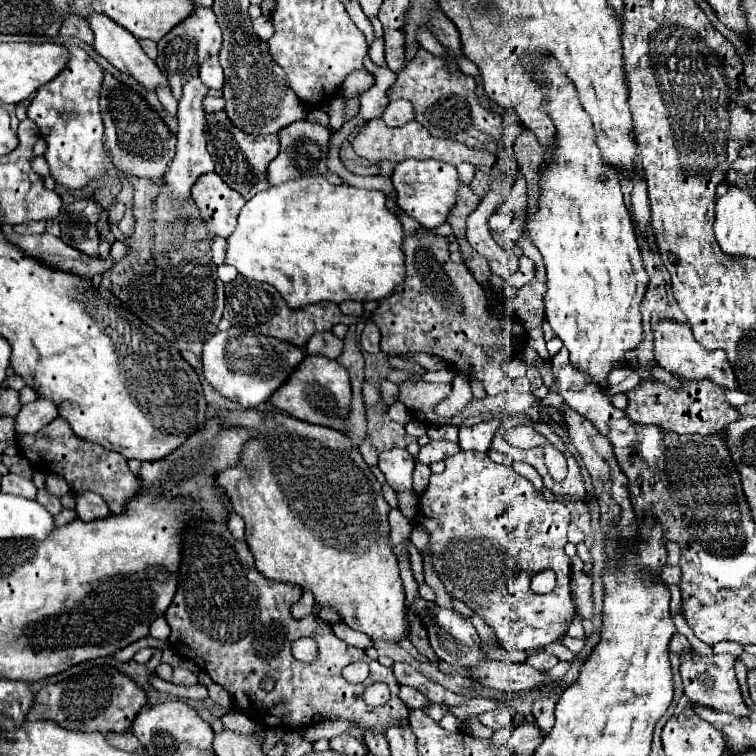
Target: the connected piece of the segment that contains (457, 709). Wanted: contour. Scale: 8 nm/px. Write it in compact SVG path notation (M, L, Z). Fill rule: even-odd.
M472 698L470 702L463 704L462 706L454 706L449 708L450 712L454 714L458 719L462 720L466 716L478 716L484 712L493 710L496 708L497 703L493 700L483 698Z

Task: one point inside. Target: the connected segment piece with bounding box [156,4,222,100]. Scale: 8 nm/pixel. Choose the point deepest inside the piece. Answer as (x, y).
(180, 53)

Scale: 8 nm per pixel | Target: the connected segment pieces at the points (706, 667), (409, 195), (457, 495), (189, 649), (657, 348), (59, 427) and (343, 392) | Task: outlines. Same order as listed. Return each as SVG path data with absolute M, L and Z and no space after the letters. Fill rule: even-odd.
M694 652L682 654L682 682L684 682L684 696L690 704L702 704L704 708L714 708L716 712L732 712L736 716L750 716L750 708L744 704L736 674L734 674L734 656L732 654L712 654L712 656L698 656Z
M408 158L394 168L392 184L396 188L398 206L410 218L420 222L424 228L438 228L448 220L450 210L456 204L460 178L458 178L456 166L452 166L452 164L444 164L444 162L434 160L434 158L428 158L428 160Z
M458 452L446 458L444 464L446 470L432 474L428 490L420 496L416 520L430 534L432 564L446 592L480 614L506 650L530 650L552 644L566 634L576 612L570 594L570 558L564 554L570 524L568 508L558 500L546 500L534 490L530 480L516 474L514 468L492 462L484 452ZM544 568L554 570L558 582L550 594L536 594L530 590L530 580Z
M204 518L192 520L190 524L186 524L184 536L182 536L182 562L180 562L180 570L178 570L178 590L176 590L176 596L174 596L172 604L168 606L168 610L166 610L166 614L164 614L164 616L166 616L166 622L168 622L170 630L172 630L168 642L170 642L170 646L172 646L172 650L174 650L176 654L186 656L186 658L192 658L204 672L210 674L210 678L212 678L216 684L224 686L224 688L232 694L234 706L236 706L238 712L246 714L248 718L252 718L252 720L256 720L256 722L260 722L260 724L264 724L264 726L268 726L268 728L282 726L282 728L294 728L294 730L296 730L296 728L312 726L312 724L322 722L322 720L326 720L326 718L348 718L348 720L352 722L350 734L362 740L362 730L360 730L360 726L370 728L370 730L376 730L376 732L384 732L394 720L404 720L404 722L406 722L406 718L408 718L408 708L406 708L406 706L402 704L402 700L398 698L398 688L400 688L400 684L396 682L396 678L394 678L394 674L392 674L392 668L382 666L378 660L370 660L370 658L364 654L364 650L360 650L360 648L350 648L346 642L342 642L342 640L332 632L332 628L330 628L330 624L328 624L326 620L320 620L320 618L314 616L314 614L308 614L308 616L304 616L304 618L300 618L300 620L294 618L294 616L290 614L290 606L294 606L294 604L300 600L300 596L302 596L302 588L300 588L300 586L294 586L294 584L290 584L290 582L276 582L276 580L264 578L264 576L258 572L256 564L254 564L254 556L252 556L248 544L246 544L244 540L236 540L236 538L230 534L230 530L226 528L226 522L212 522L212 520L204 520ZM300 636L310 636L310 638L314 638L316 644L318 644L318 658L316 658L312 664L304 664L304 662L300 662L300 660L296 660L296 658L292 656L290 644L292 644L292 640L296 640L296 638L300 638ZM352 662L366 662L366 664L370 666L370 676L368 676L364 682L360 682L360 684L350 684L350 682L346 682L346 680L342 678L342 668L348 666L348 664L352 664ZM268 676L276 680L272 692L262 690L262 680L268 678ZM372 682L384 682L384 684L388 684L388 688L390 688L390 702L388 702L388 704L376 706L376 708L374 708L374 706L368 706L368 704L362 700L364 688L366 688L368 684L372 684Z
M654 314L652 316L652 330L654 330L654 358L664 370L668 370L684 380L710 380L724 390L738 390L738 380L736 380L734 370L726 358L726 352L702 348L694 340L694 334L690 332L688 324L668 320L668 318Z
M60 416L52 420L48 426L44 426L38 434L18 434L16 444L20 454L26 456L26 460L30 460L36 472L64 476L74 494L80 494L80 492L100 494L106 500L112 514L126 512L128 500L132 500L140 492L140 486L142 486L140 476L130 472L126 460L118 456L118 452L106 450L104 446L78 438L72 432L70 424Z
M306 356L304 362L294 370L290 380L278 392L274 392L274 396L270 396L274 408L288 412L298 420L334 428L340 432L346 432L348 428L350 400L352 400L352 392L350 392L350 378L346 368L340 366L336 360L324 356Z

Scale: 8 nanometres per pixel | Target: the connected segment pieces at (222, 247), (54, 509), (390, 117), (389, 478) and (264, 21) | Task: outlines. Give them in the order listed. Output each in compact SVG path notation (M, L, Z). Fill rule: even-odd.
M216 238L212 242L212 260L214 260L214 264L222 264L224 262L224 254L226 254L226 240L224 238Z
M38 490L38 498L36 498L36 500L38 500L48 512L52 512L54 516L64 510L64 506L60 504L60 498L54 496L54 494L50 494L48 490Z
M392 100L386 106L386 110L382 114L382 120L390 126L402 126L402 124L414 120L414 108L408 100Z
M392 448L386 452L380 452L378 468L386 476L386 482L392 486L394 492L408 492L412 490L412 472L414 472L414 458L402 450Z
M266 16L254 18L254 20L252 20L252 26L254 26L254 34L258 34L260 40L264 40L264 42L270 40L272 34L274 34L274 26L272 26L270 18L266 18Z

